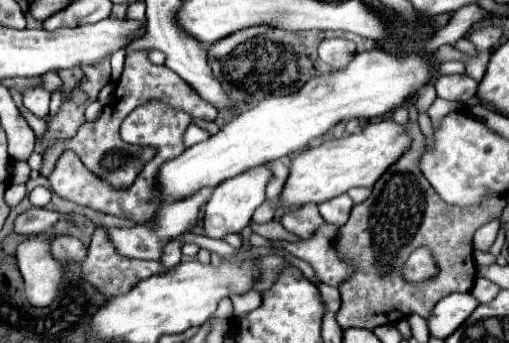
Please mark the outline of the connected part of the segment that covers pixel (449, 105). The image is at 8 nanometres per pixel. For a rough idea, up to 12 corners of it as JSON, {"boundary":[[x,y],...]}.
{"boundary":[[436,98],[428,108],[432,124],[458,110],[460,104]]}

